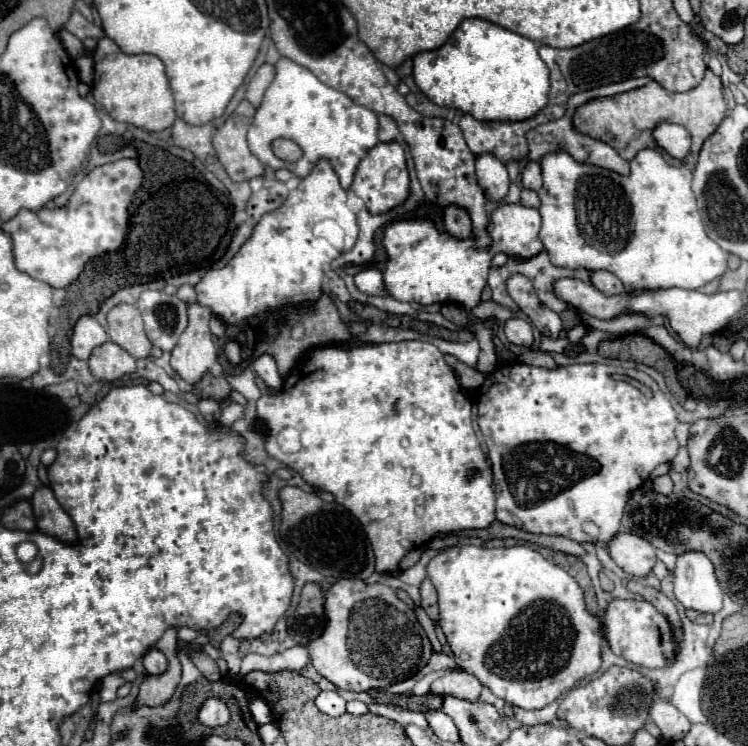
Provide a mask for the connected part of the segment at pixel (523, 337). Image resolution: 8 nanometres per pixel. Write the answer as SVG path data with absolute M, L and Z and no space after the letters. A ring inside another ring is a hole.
M510 318L504 326L504 332L506 332L506 338L512 344L518 344L518 346L524 346L524 348L530 348L534 344L532 326L522 318Z

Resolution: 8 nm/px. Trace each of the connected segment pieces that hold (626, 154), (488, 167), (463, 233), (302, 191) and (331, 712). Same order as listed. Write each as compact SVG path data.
M706 70L704 80L688 92L668 92L660 84L648 82L646 86L624 94L590 100L576 110L574 128L582 134L608 142L624 160L632 160L640 150L654 148L652 128L660 120L682 124L692 134L690 170L694 170L704 140L716 130L716 126L724 120L724 116L726 116L726 102L722 96L722 80L712 70Z
M494 154L476 156L476 176L488 200L498 202L508 194L508 186L510 186L508 170L504 162L500 162Z
M446 206L444 210L444 228L454 238L470 238L472 236L472 220L470 214L460 206Z
M318 160L312 172L302 178L300 186L290 192L290 198L272 214L266 214L258 226L254 228L252 236L240 248L240 252L220 270L210 270L198 284L198 304L210 306L216 316L226 318L228 324L242 322L254 314L262 314L266 308L276 308L284 302L314 302L322 294L322 264L332 262L342 252L348 252L358 236L356 214L346 204L348 190L340 186L340 180L328 160Z
M334 690L334 692L320 692L316 698L316 706L320 712L328 716L342 716L346 712L346 700Z

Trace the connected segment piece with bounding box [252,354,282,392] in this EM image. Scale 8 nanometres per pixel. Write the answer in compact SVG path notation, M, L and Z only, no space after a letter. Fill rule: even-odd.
M262 354L260 358L256 358L254 364L252 364L252 370L266 382L266 386L274 388L276 392L280 390L282 378L280 378L280 374L278 374L278 368L276 368L276 362L274 362L272 356Z

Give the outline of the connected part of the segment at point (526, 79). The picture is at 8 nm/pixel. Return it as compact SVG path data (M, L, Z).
M468 18L448 38L448 42L430 52L420 52L414 58L412 78L416 86L438 106L458 108L472 114L476 120L524 120L540 112L548 102L548 68L538 56L536 44L520 34L514 34L484 18Z

